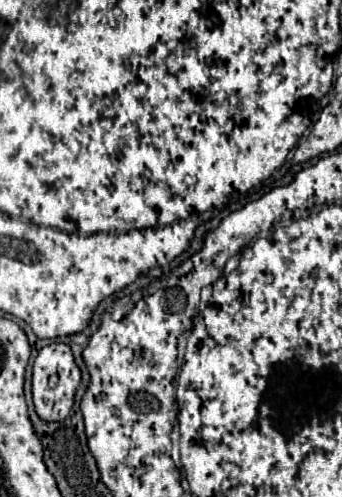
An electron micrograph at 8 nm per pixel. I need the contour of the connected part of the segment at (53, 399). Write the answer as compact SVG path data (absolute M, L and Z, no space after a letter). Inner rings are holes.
M63 342L45 346L35 358L35 366L33 366L33 402L35 402L37 414L47 422L65 420L71 412L79 382L81 382L81 370L75 364L71 348Z

